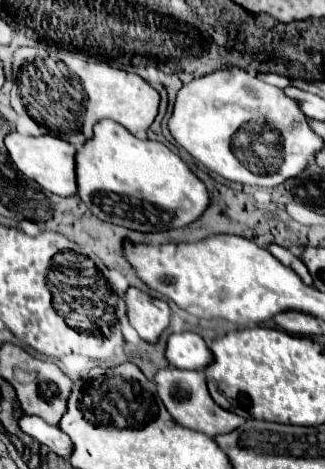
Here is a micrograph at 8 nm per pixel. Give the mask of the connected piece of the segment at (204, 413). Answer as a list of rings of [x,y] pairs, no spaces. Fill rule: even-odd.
[[[174,367],[160,369],[156,373],[156,387],[158,387],[158,395],[164,401],[166,409],[182,427],[190,427],[194,431],[202,431],[210,437],[216,437],[222,433],[230,433],[246,423],[242,417],[222,409],[210,397],[208,387],[206,387],[206,375],[202,371],[184,371],[184,369],[174,369]]]

